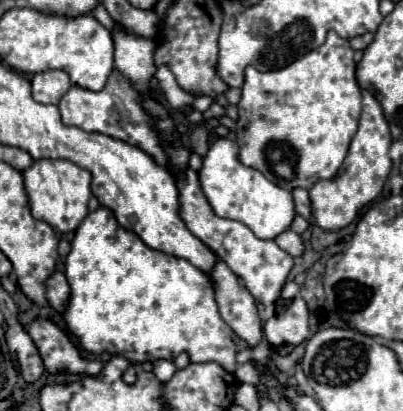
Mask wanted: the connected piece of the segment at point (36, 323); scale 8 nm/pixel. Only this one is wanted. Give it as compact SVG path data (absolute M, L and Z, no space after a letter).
M37 318L29 326L29 334L49 372L69 370L73 374L99 374L101 360L83 360L69 336L45 318Z

